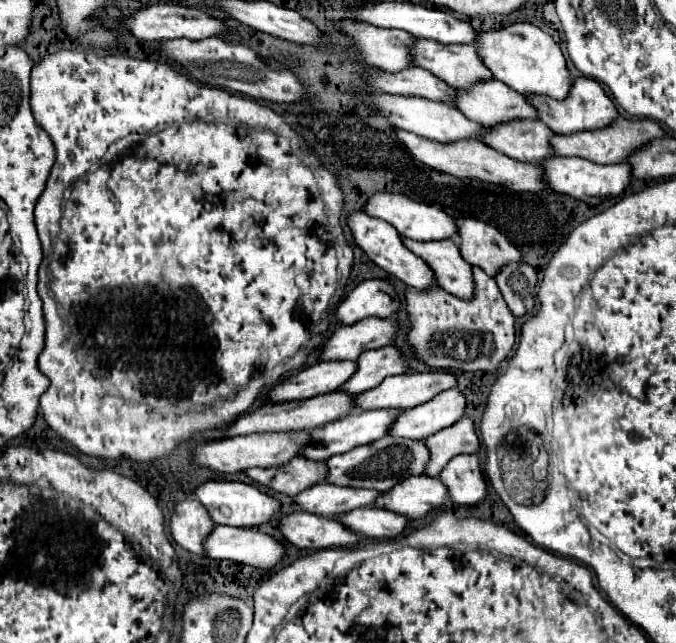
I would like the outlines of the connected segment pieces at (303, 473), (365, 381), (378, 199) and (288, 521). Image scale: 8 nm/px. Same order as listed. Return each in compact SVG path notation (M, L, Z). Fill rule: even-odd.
M296 456L296 460L288 460L288 464L282 464L282 466L248 468L244 472L246 476L250 476L254 484L268 486L286 496L296 496L298 492L326 478L326 464ZM298 482L304 482L304 484L298 484Z
M384 346L376 350L362 352L356 360L356 372L350 376L348 384L342 384L344 392L362 394L370 388L376 388L386 376L404 374L404 356L394 346Z
M374 192L372 196L368 196L366 204L364 204L364 212L386 220L388 224L392 224L402 236L408 236L412 240L444 240L444 238L452 238L456 236L456 224L454 220L440 208L432 206L432 204L424 204L424 202L416 202L404 194L394 194L394 192Z
M300 510L280 518L278 530L282 532L286 542L290 542L296 548L308 550L350 546L358 542L358 534L350 532L340 522Z

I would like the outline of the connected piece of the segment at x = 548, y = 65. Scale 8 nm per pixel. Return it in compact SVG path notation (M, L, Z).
M510 24L502 30L478 32L476 36L476 52L484 66L492 72L492 76L512 90L520 94L544 94L556 100L564 100L568 96L572 78L566 70L566 60L558 44L542 32L538 26L532 24Z

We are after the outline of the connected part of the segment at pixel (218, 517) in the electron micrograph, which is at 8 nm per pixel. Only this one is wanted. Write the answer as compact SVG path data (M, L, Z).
M208 480L194 490L194 498L208 510L214 524L230 524L230 526L260 526L268 522L278 510L280 502L260 492L256 486L242 482L226 482L226 480Z

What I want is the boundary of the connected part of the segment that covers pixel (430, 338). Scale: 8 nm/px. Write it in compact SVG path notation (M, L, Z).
M472 266L472 274L476 284L472 300L452 296L440 286L430 286L428 290L408 286L404 290L410 320L408 348L432 370L494 372L514 346L514 316L504 304L498 284L482 268Z

